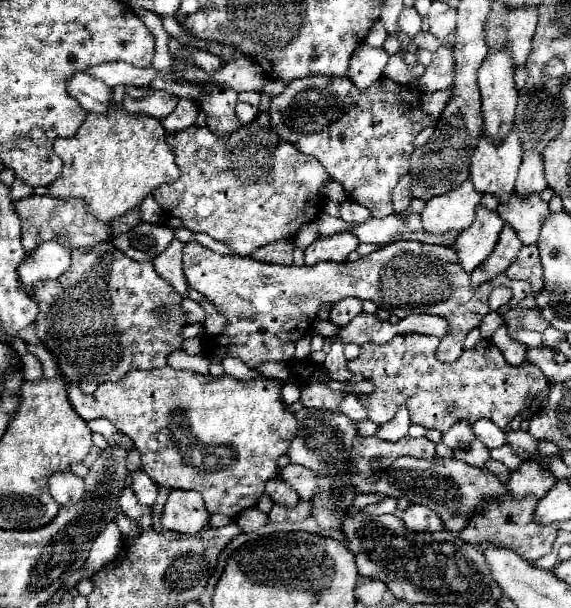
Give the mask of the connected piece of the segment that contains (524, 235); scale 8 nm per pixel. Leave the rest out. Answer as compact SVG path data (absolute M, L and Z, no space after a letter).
M514 195L514 199L510 199L510 207L500 205L496 213L516 231L522 245L536 245L542 223L550 209L540 195L530 195L530 199L518 199Z

